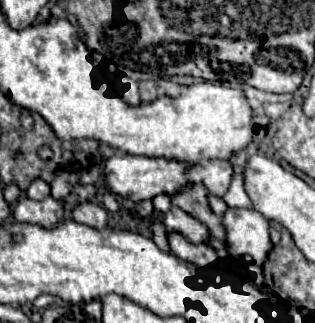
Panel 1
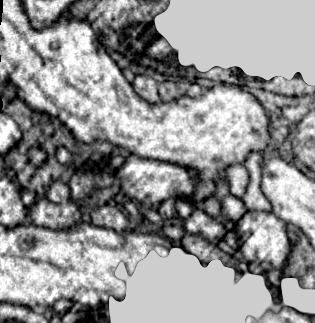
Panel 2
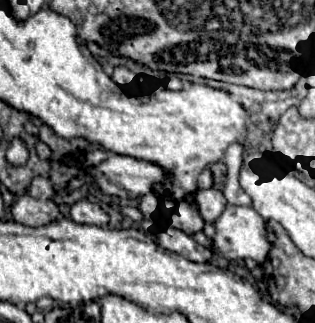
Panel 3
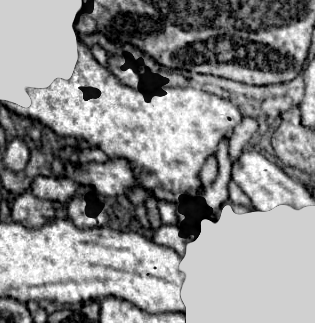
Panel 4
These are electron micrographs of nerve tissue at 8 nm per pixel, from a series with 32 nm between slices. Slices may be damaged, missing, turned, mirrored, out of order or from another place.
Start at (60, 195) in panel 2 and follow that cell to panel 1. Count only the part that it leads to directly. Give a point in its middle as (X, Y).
(39, 190)

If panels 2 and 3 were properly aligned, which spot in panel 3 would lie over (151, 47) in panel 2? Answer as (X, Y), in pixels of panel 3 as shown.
(131, 43)

